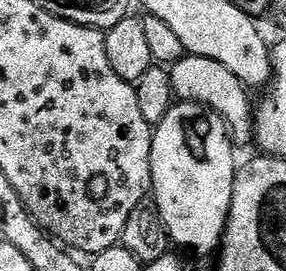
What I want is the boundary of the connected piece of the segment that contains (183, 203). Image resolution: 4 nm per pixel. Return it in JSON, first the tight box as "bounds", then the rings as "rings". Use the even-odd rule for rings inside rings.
{"bounds":[150,101,238,254],"rings":[[[182,101],[173,104],[170,111],[166,111],[166,119],[154,127],[152,135],[152,154],[150,155],[150,167],[152,168],[152,187],[151,196],[154,198],[158,211],[162,211],[162,223],[166,223],[169,242],[173,246],[181,245],[184,249],[193,249],[196,253],[215,254],[220,247],[220,241],[224,238],[224,228],[230,215],[230,203],[232,202],[232,192],[234,191],[234,179],[238,168],[238,160],[234,154],[234,146],[231,137],[228,136],[226,123],[212,109],[207,109],[205,105],[198,105],[191,101]]]}

